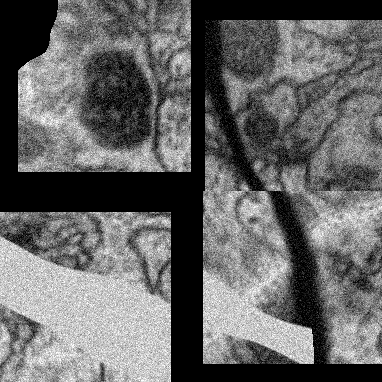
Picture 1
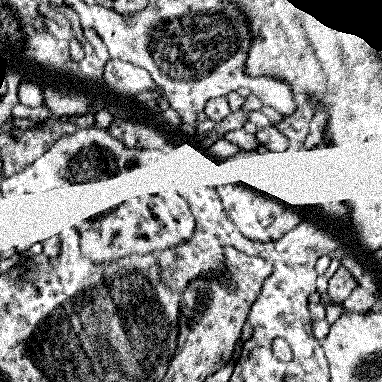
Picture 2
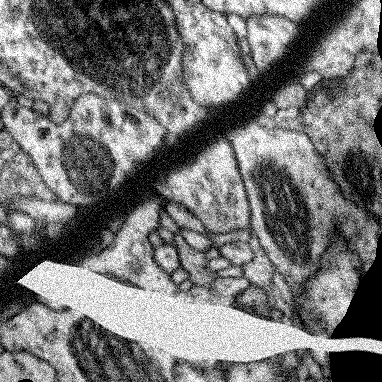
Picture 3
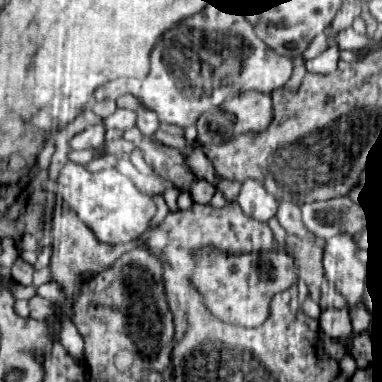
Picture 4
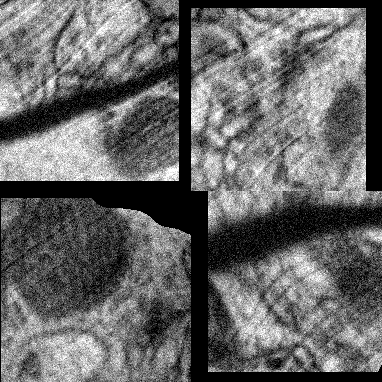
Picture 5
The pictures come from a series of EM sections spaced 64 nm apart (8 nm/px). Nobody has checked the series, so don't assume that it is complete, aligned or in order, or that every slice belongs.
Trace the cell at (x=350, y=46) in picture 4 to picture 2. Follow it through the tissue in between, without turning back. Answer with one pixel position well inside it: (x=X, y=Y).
(x=204, y=57)

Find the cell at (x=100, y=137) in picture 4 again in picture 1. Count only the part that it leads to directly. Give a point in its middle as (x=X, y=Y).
(x=180, y=64)

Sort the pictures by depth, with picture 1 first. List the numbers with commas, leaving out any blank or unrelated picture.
1, 3, 2, 5, 4

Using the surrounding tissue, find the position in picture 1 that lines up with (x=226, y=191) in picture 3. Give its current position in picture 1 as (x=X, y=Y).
(x=174, y=121)

